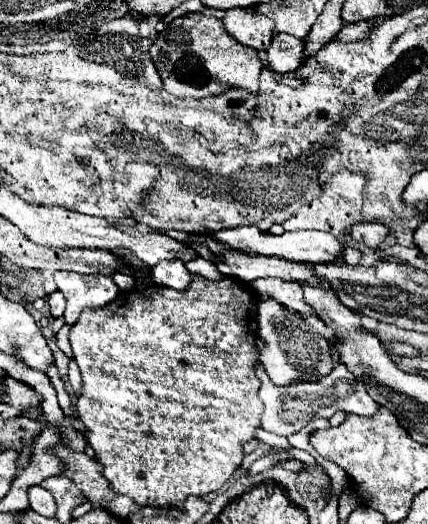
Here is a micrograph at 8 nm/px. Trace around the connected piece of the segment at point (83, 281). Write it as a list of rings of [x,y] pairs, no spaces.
[[[55,272],[55,284],[67,298],[65,324],[75,324],[85,308],[101,308],[113,302],[119,294],[117,284],[105,274],[77,274],[77,272]]]

